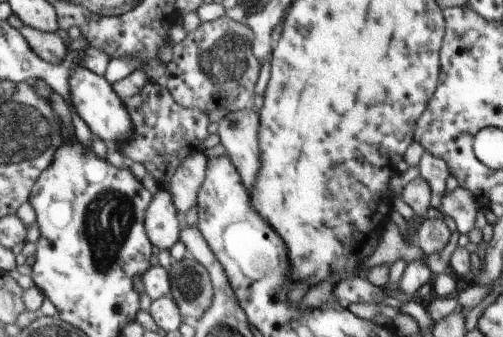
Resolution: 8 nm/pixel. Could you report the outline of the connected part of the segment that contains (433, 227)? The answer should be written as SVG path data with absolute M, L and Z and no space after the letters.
M426 217L417 229L413 243L424 254L435 254L450 241L452 230L453 227L446 220Z

